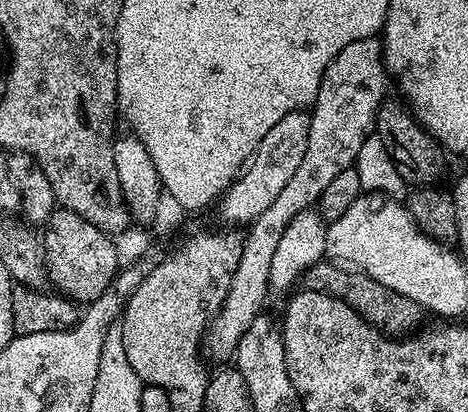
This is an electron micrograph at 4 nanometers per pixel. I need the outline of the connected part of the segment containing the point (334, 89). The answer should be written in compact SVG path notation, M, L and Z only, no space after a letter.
M377 36L348 43L348 47L344 47L328 63L318 95L312 102L308 147L304 147L304 159L300 159L296 175L288 179L288 184L284 186L284 191L280 191L280 195L276 195L272 207L250 222L245 230L240 263L232 275L228 295L206 330L204 353L211 362L229 362L244 331L252 319L259 316L261 309L258 308L265 303L270 293L268 271L272 267L272 254L276 252L276 243L280 243L284 227L288 227L290 220L303 209L311 208L324 187L328 187L328 183L332 183L340 171L353 166L364 139L375 124L378 106L387 96L386 81L388 70L384 64L382 43Z

